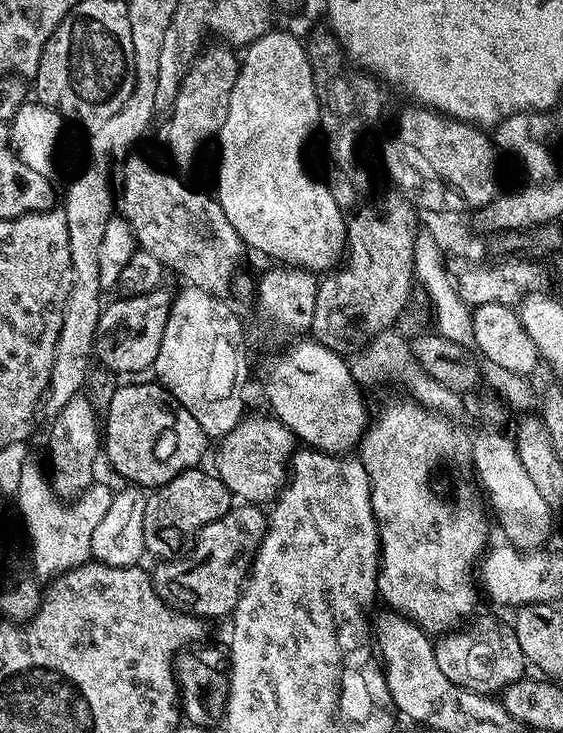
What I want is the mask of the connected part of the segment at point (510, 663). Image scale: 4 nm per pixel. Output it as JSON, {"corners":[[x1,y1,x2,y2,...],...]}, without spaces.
{"corners":[[477,615,459,630,445,632,435,641,435,645,442,674,446,674,450,682,471,692,500,694,525,675,526,661,522,646,518,646,518,638,507,619,504,621,496,616]]}

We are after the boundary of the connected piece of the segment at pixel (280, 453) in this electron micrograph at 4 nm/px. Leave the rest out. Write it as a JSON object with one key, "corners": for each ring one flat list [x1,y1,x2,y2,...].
{"corners":[[272,414,245,415,234,430,219,437,217,444,214,471,237,501,257,506,275,501,288,479,292,454,298,448,296,437,283,422]]}

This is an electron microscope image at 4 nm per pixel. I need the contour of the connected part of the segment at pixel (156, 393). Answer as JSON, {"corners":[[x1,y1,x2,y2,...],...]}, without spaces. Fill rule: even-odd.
{"corners":[[151,382,152,384,124,384,112,397,108,400,108,417,103,417,102,420,102,452,112,465,111,471,117,472,124,476,124,479,129,485,139,486,144,490,155,490,163,486,166,482,170,482,170,478,178,478,178,474,182,474,186,470,197,467,201,463,200,459,204,456,204,451,207,450,208,444,210,448,210,438,202,430,202,426,198,426,198,421,194,419,194,414,190,414,190,410,186,410,177,400,171,396,159,382]]}

